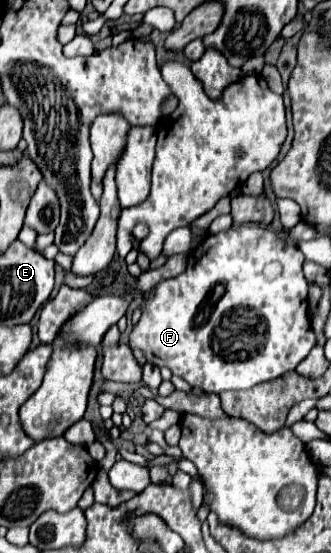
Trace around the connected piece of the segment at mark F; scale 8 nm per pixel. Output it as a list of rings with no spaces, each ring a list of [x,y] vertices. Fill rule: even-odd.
[[[257,224],[251,226],[233,226],[227,232],[219,232],[219,234],[209,234],[205,238],[205,242],[191,254],[189,252],[189,260],[187,260],[187,270],[175,278],[169,280],[161,280],[155,288],[151,288],[143,298],[143,312],[139,322],[133,326],[131,336],[129,336],[129,346],[133,350],[141,350],[149,360],[153,360],[153,364],[167,366],[175,376],[181,376],[183,380],[187,380],[191,386],[201,388],[205,392],[223,392],[223,390],[249,390],[259,382],[267,382],[273,378],[283,376],[289,370],[295,370],[295,366],[311,352],[311,348],[315,346],[315,334],[311,330],[311,322],[309,317],[309,308],[307,304],[308,282],[303,276],[303,254],[299,252],[299,248],[289,240],[289,238],[281,238],[277,234],[273,234],[271,230],[265,230]]]

